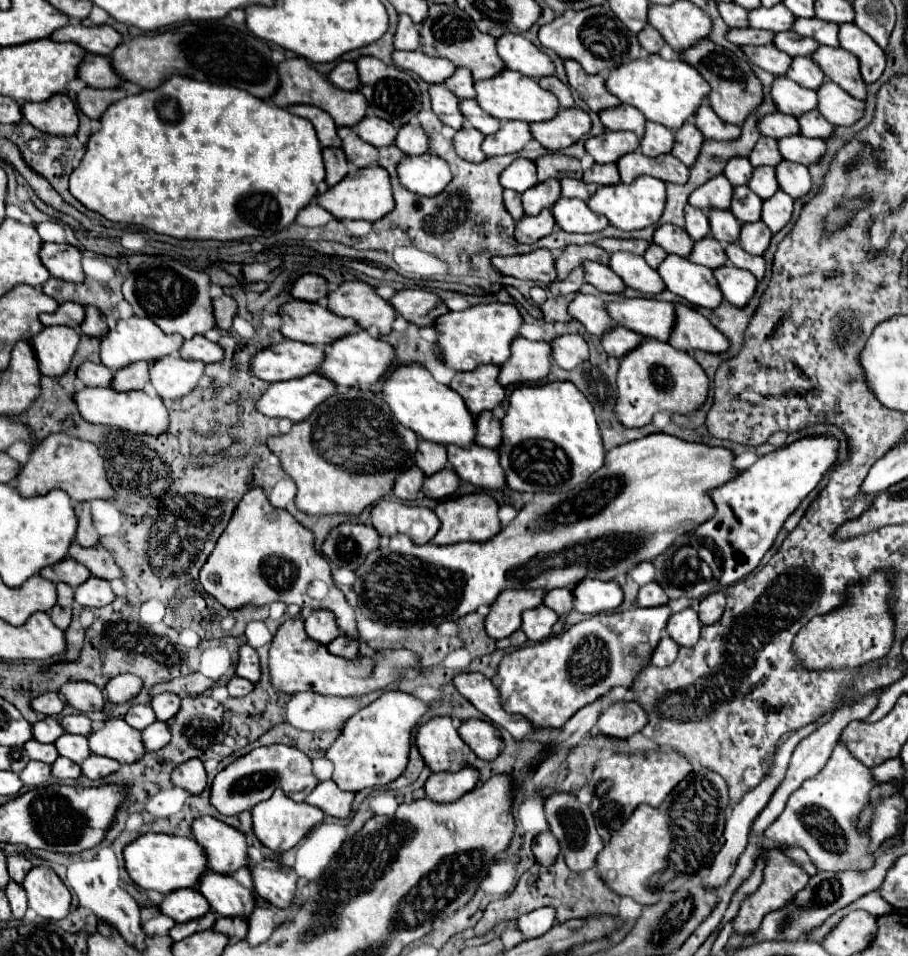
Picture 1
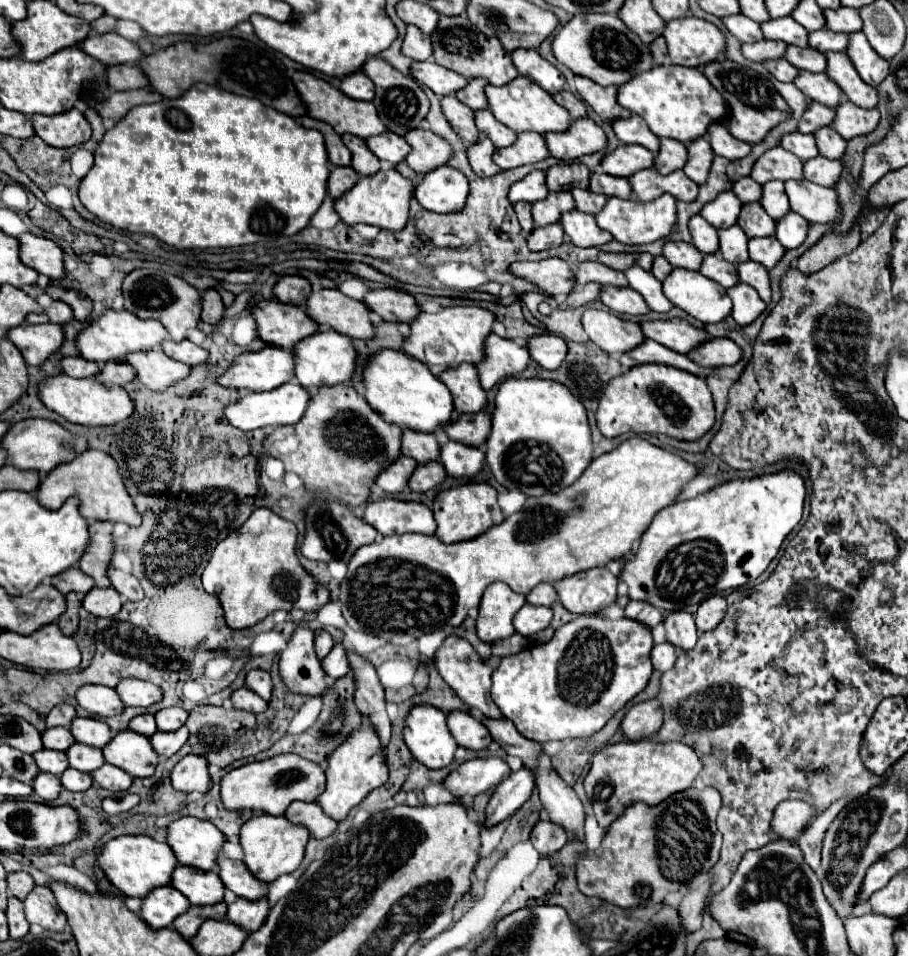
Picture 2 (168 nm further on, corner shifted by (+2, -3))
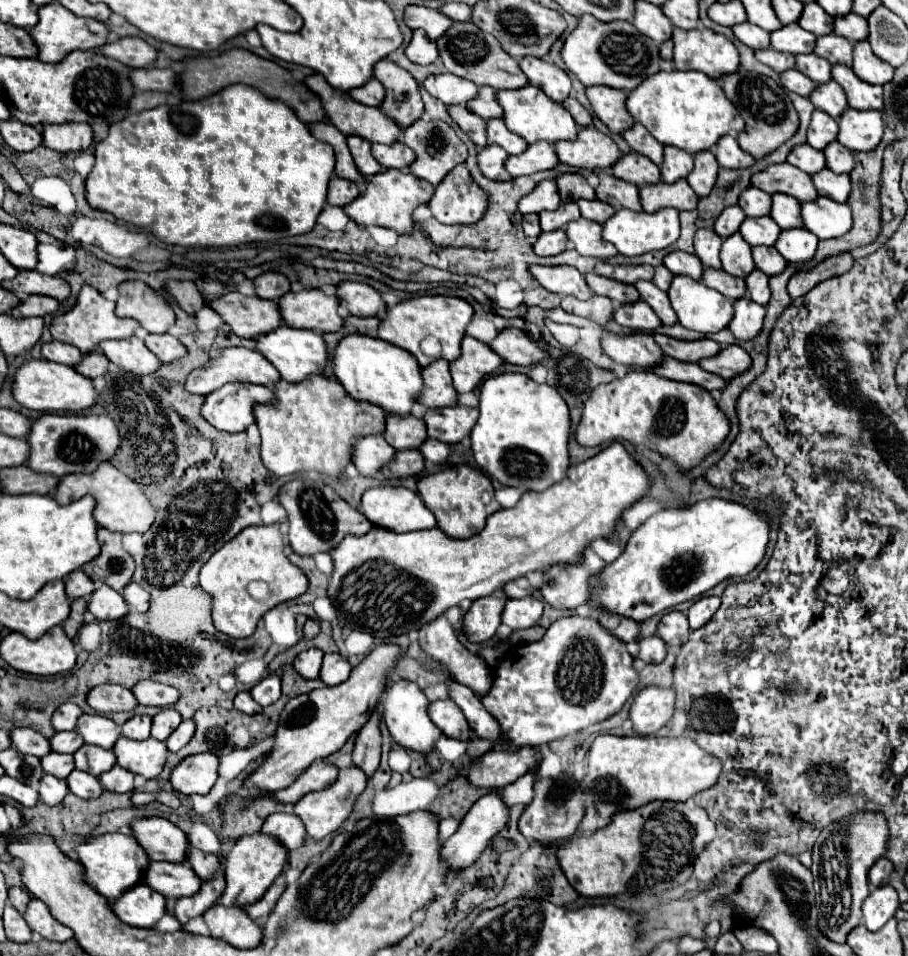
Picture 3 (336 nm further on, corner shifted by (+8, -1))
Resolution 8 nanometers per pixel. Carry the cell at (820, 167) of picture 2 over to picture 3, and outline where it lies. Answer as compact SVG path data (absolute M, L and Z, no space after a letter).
M825 168L817 174L813 174L811 178L821 196L827 196L835 202L847 204L849 194L851 194L851 180L847 174L833 174L829 168Z

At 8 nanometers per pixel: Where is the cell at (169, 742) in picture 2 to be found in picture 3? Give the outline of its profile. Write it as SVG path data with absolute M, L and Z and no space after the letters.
M183 720L179 724L179 728L165 742L169 752L179 752L193 738L193 734L195 734L195 722L193 720Z

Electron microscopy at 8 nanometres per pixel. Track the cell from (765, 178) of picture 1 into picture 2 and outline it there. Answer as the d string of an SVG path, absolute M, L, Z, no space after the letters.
M769 180L763 184L763 196L761 196L761 206L767 210L771 218L781 218L783 214L789 212L789 200L783 190L783 182L779 180Z

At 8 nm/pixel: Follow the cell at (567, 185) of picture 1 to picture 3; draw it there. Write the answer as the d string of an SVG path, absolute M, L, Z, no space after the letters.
M579 200L577 204L581 208L581 216L583 218L599 222L599 224L603 224L605 218L609 218L609 216L615 214L615 210L609 204L601 202L601 200Z

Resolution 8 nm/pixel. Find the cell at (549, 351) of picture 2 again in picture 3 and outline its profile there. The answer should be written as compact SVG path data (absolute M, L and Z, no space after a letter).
M505 328L497 334L493 342L489 342L489 348L497 352L505 362L517 364L517 366L531 366L545 358L545 352L537 342L533 342L525 332L519 328Z

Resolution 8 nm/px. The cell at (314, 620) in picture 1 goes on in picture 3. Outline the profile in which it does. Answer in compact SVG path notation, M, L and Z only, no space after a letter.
M311 648L311 650L301 652L301 654L295 658L293 666L295 666L297 674L301 674L301 678L305 678L305 680L315 680L315 678L319 678L321 662L323 662L323 652L317 650L317 648Z

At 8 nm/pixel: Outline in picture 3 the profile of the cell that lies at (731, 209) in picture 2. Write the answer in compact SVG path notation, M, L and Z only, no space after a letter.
M729 206L721 212L721 216L717 218L715 222L715 232L721 236L721 238L729 238L729 234L735 234L741 226L741 222L745 220L745 212L739 208L739 206Z

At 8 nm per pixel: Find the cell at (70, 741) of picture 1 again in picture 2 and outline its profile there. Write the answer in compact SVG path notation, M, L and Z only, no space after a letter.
M71 744L71 748L67 748L67 760L69 760L69 766L75 768L75 770L81 770L81 772L93 772L97 770L99 766L105 764L103 760L103 754L99 748L91 748L87 744Z

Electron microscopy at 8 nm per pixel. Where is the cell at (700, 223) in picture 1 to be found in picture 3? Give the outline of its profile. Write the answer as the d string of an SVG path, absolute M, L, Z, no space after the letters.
M697 230L695 234L695 254L699 256L699 260L707 266L707 268L721 268L721 260L719 260L719 248L721 248L721 238L709 230Z

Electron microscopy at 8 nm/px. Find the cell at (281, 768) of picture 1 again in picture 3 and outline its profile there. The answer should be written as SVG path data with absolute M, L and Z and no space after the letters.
M317 760L317 762L313 762L309 766L309 770L305 770L305 774L301 774L299 778L295 778L295 782L291 786L275 792L273 798L277 802L283 802L287 806L293 806L301 796L331 786L337 780L337 770L339 768L333 766L333 764L327 764L323 760Z

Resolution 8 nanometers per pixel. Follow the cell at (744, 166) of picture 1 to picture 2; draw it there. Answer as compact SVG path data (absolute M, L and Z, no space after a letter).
M745 176L745 178L739 178L735 184L733 184L733 192L739 196L739 200L743 204L747 202L757 202L761 198L761 186L755 184L755 180L751 180L751 176Z

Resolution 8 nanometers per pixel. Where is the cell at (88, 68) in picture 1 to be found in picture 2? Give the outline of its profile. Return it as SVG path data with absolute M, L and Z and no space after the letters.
M117 64L107 66L107 84L113 90L133 90L147 86L147 78L137 68L137 64Z

